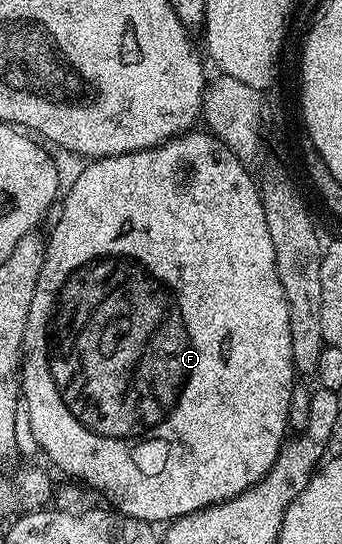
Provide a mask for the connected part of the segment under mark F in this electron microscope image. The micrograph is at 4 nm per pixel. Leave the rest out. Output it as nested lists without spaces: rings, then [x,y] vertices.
[[[192,129],[186,133],[180,133],[174,139],[166,139],[164,143],[156,147],[130,151],[108,159],[97,159],[86,164],[88,167],[72,181],[71,188],[68,191],[66,188],[61,199],[61,206],[58,208],[58,211],[60,210],[59,220],[56,221],[55,228],[51,231],[51,239],[49,235],[46,240],[41,277],[37,281],[37,293],[33,293],[33,309],[29,309],[29,321],[23,338],[21,403],[29,413],[29,429],[33,429],[33,437],[37,441],[39,451],[47,454],[67,474],[67,477],[88,488],[91,486],[95,491],[100,491],[111,502],[108,504],[119,514],[128,515],[152,525],[166,525],[175,519],[191,515],[194,511],[229,501],[233,497],[245,493],[245,489],[249,489],[257,481],[261,481],[265,477],[265,473],[269,473],[273,461],[277,461],[277,453],[283,448],[284,442],[288,438],[287,418],[289,417],[290,393],[297,382],[297,372],[293,361],[293,341],[289,341],[289,305],[285,301],[285,289],[281,289],[281,281],[277,277],[273,237],[269,237],[269,225],[265,221],[265,209],[260,188],[257,186],[256,180],[255,183],[251,180],[251,171],[222,140],[206,130],[199,130]]]

